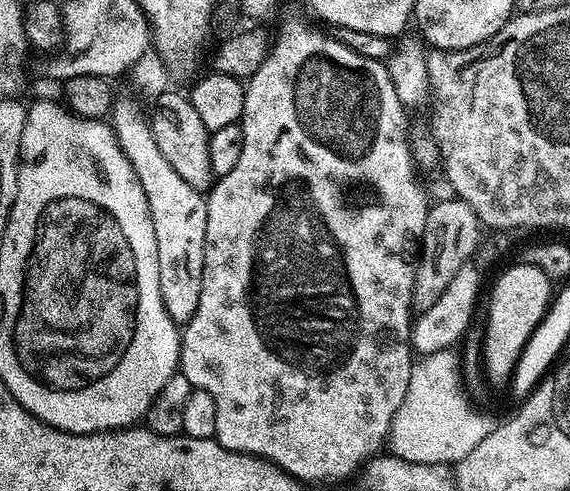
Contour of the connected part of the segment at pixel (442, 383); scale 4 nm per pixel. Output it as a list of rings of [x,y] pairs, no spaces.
[[[455,349],[426,355],[413,361],[406,400],[392,421],[391,453],[422,466],[457,464],[482,444],[490,431],[488,418],[474,405],[461,378],[461,359]]]

